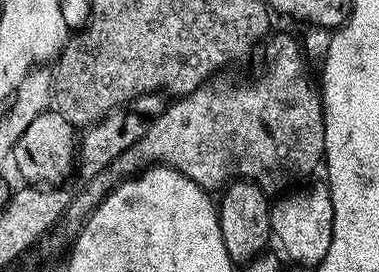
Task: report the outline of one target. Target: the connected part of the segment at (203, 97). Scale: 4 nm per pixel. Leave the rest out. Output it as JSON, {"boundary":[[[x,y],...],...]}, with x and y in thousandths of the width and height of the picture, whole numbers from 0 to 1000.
{"boundary":[[[720,118],[694,154],[697,243],[678,283],[644,298],[636,313],[609,313],[602,298],[559,290],[525,313],[509,342],[485,357],[464,357],[456,386],[435,382],[422,412],[404,426],[391,456],[385,496],[354,526],[301,599],[290,599],[245,651],[219,669],[222,688],[190,721],[190,739],[174,761],[158,801],[153,849],[140,849],[116,875],[113,912],[148,930],[156,915],[177,919],[185,879],[198,879],[216,849],[237,790],[280,732],[293,695],[303,695],[319,665],[406,607],[443,607],[464,621],[491,658],[522,673],[541,702],[580,702],[625,658],[662,665],[694,710],[739,717],[768,699],[799,651],[813,651],[836,618],[847,618],[855,588],[855,393],[847,346],[823,316],[813,287],[813,239],[802,228],[802,195],[792,165],[760,121]]]}

